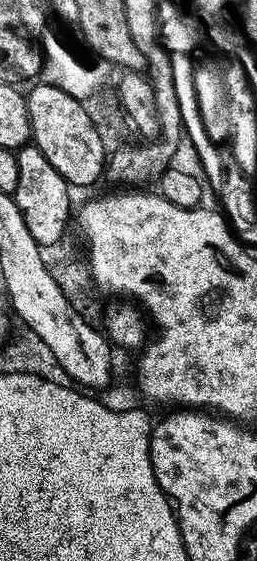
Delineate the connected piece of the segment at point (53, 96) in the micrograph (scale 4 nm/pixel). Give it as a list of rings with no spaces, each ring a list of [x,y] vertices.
[[[38,84],[26,91],[27,111],[31,125],[31,142],[41,152],[45,152],[45,160],[61,172],[61,176],[72,187],[91,186],[105,174],[105,150],[103,154],[103,138],[95,131],[95,122],[80,99],[69,96],[69,92],[61,92],[61,88]]]

